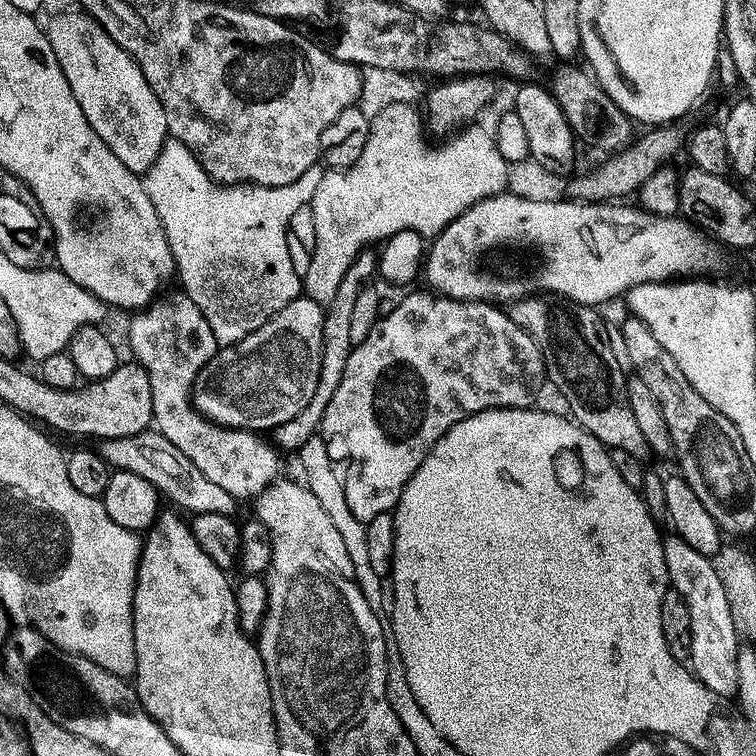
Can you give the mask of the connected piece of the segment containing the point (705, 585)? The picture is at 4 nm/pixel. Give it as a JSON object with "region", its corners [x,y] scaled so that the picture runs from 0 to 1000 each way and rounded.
{"region":[[[893,706],[880,708],[877,717],[885,771],[890,782],[902,786],[913,807],[914,865],[910,873],[914,888],[948,925],[972,925],[978,919],[976,865],[981,849],[943,737],[930,735]]]}

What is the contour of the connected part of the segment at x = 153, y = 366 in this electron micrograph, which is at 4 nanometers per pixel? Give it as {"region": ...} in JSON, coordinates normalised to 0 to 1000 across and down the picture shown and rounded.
{"region":[[[241,384],[229,392],[217,389],[194,407],[175,418],[172,452],[176,455],[179,480],[192,487],[202,516],[202,553],[205,570],[220,578],[278,638],[294,643],[299,653],[323,664],[327,656],[343,659],[372,634],[372,599],[348,575],[291,566],[274,556],[254,536],[254,512],[267,489],[292,464],[294,456],[283,447],[278,426],[257,405]]]}

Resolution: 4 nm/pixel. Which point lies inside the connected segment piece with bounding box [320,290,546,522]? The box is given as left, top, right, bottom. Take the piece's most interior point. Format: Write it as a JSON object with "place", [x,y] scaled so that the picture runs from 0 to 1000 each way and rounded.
{"place":[573,479]}

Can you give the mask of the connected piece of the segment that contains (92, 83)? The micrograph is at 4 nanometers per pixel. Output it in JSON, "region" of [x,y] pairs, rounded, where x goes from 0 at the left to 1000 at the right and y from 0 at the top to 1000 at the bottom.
{"region":[[[102,17],[85,19],[63,33],[61,41],[67,63],[120,169],[140,188],[164,220],[180,231],[192,231],[208,213],[209,204],[224,184],[218,146],[209,135],[208,127],[198,119],[197,110],[193,108],[192,99],[180,82],[140,45],[127,26],[115,17]]]}

